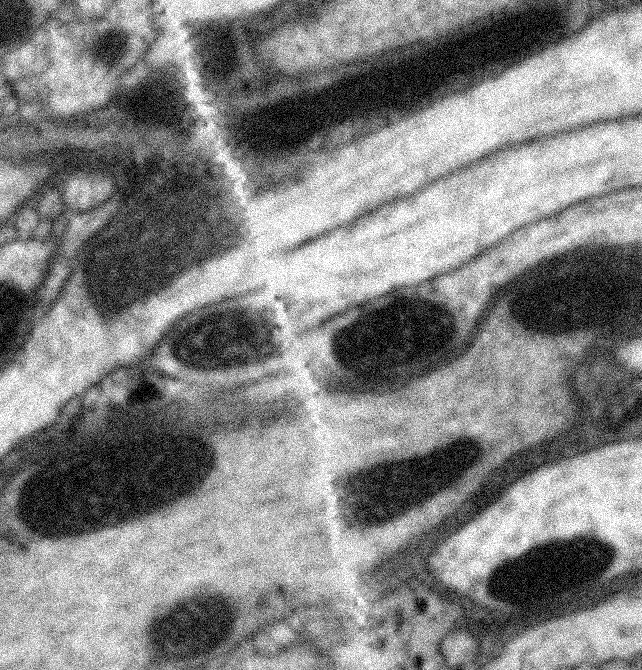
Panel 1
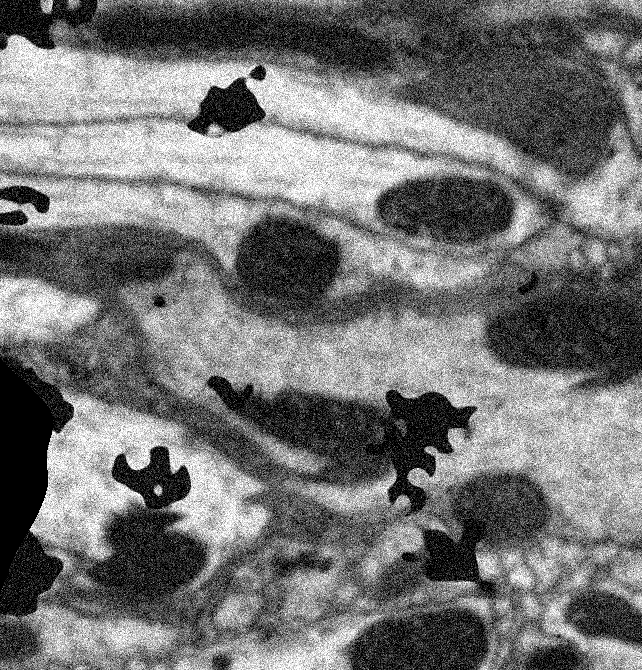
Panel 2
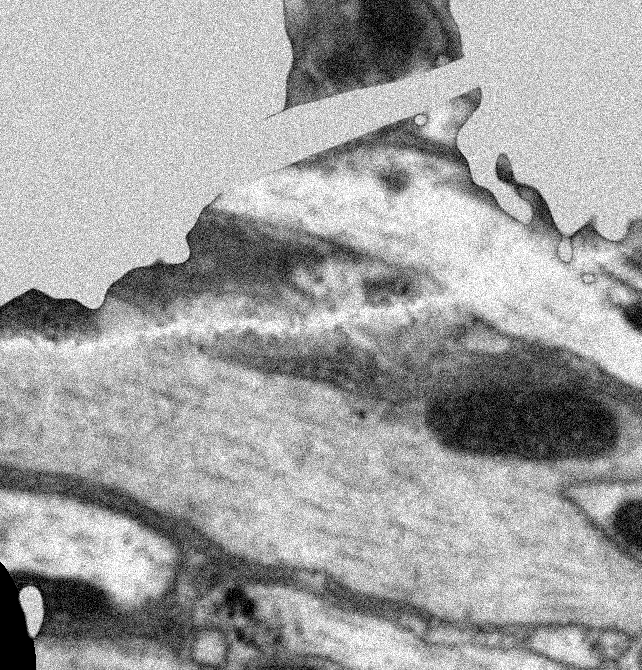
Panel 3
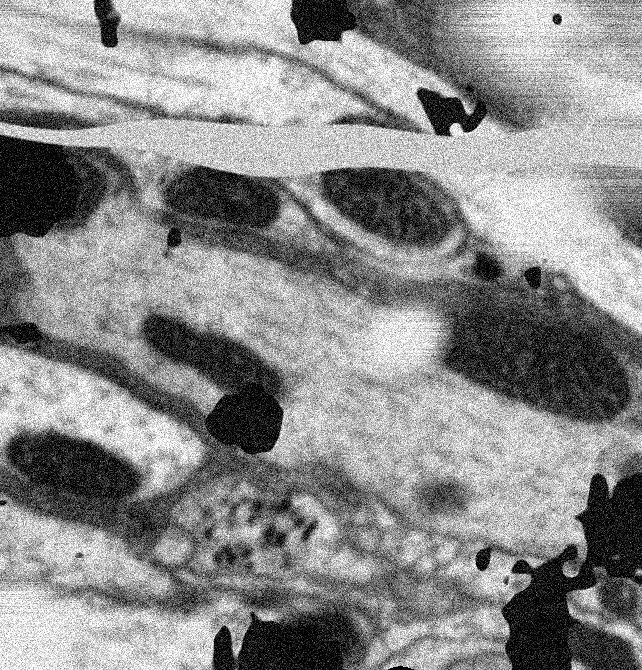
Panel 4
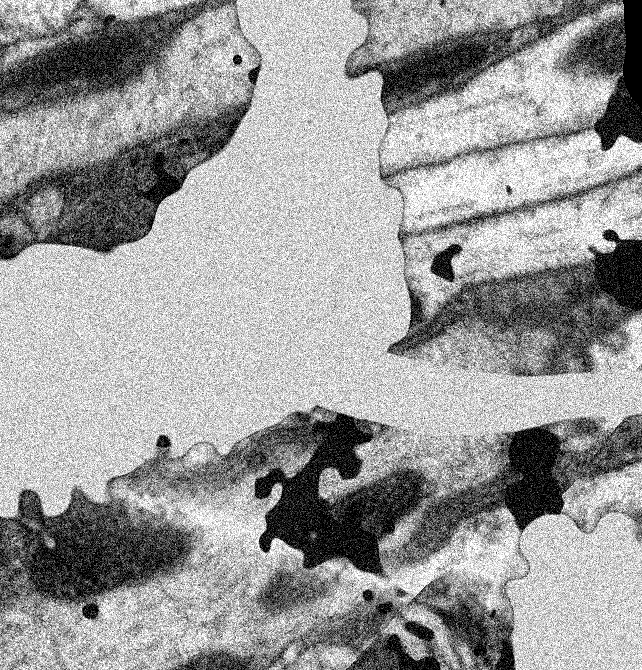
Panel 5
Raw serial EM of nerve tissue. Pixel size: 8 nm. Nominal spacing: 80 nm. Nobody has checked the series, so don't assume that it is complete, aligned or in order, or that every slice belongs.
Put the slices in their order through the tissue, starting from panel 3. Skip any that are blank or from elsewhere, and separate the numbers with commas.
3, 4, 1, 2, 5

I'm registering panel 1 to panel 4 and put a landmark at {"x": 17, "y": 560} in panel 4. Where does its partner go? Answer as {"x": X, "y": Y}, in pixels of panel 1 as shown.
{"x": 596, "y": 650}

